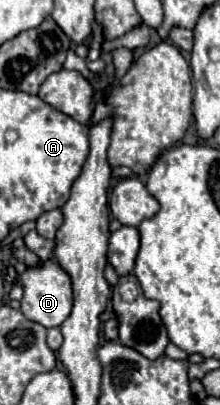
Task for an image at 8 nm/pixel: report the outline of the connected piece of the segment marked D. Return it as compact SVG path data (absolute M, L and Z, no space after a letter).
M47 260L37 268L27 268L21 274L21 284L23 284L23 300L21 300L21 312L25 318L45 326L45 328L55 328L61 326L61 322L69 316L71 306L73 306L73 296L71 296L71 280L65 274L65 270L55 262Z

